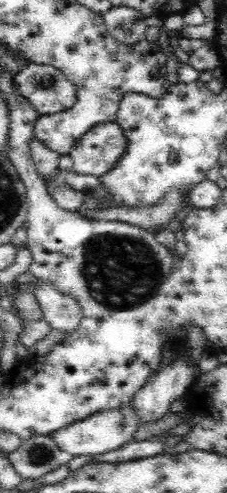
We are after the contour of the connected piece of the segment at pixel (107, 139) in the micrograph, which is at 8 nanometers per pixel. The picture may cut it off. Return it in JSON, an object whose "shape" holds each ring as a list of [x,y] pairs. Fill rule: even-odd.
{"shape":[[[115,122],[93,126],[71,149],[73,171],[82,175],[103,176],[123,156],[127,140]]]}

